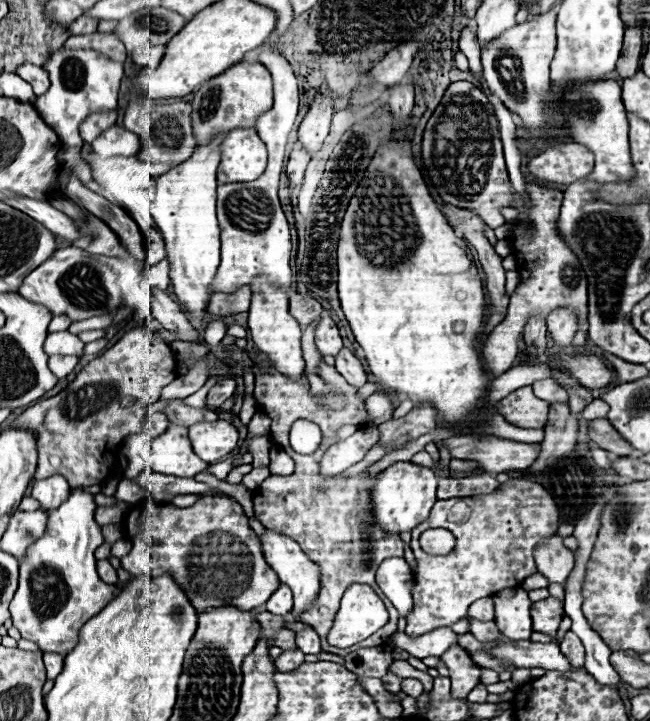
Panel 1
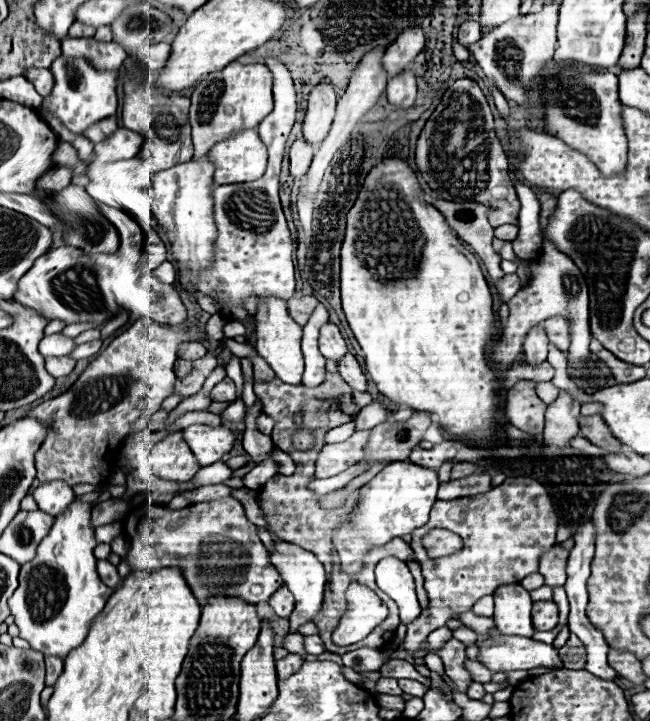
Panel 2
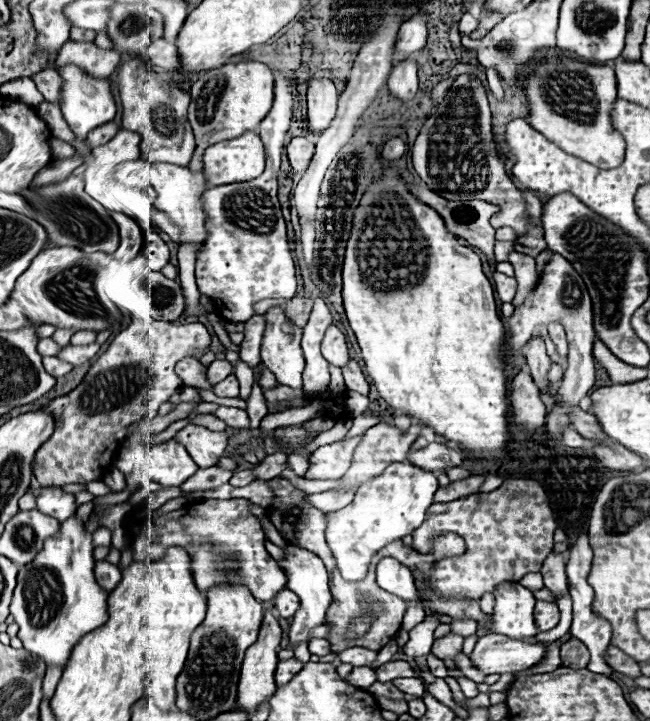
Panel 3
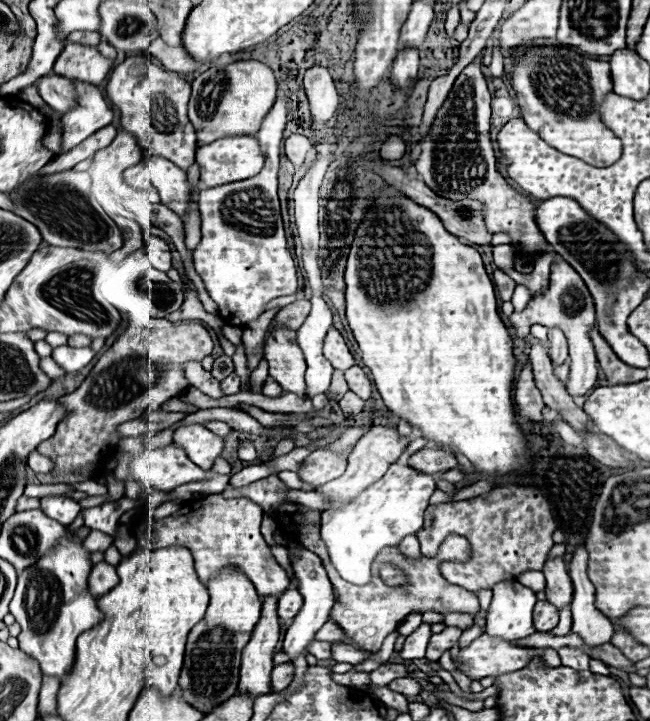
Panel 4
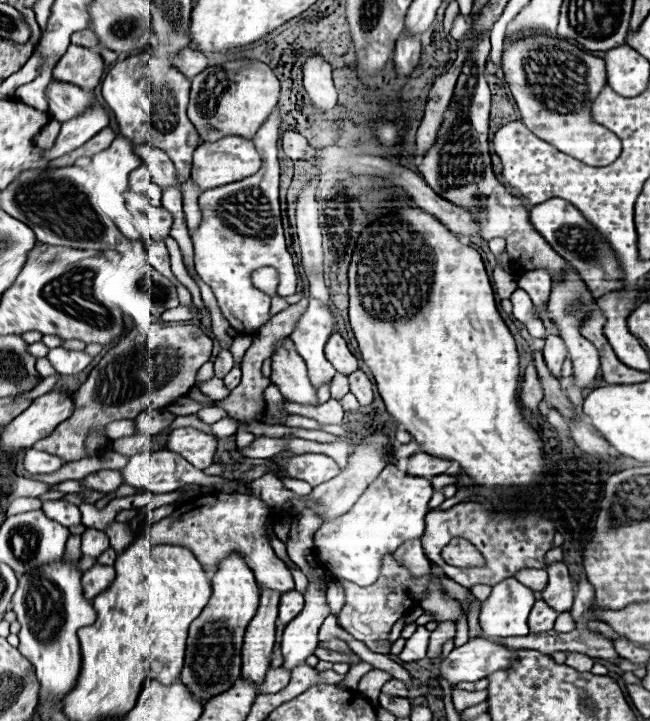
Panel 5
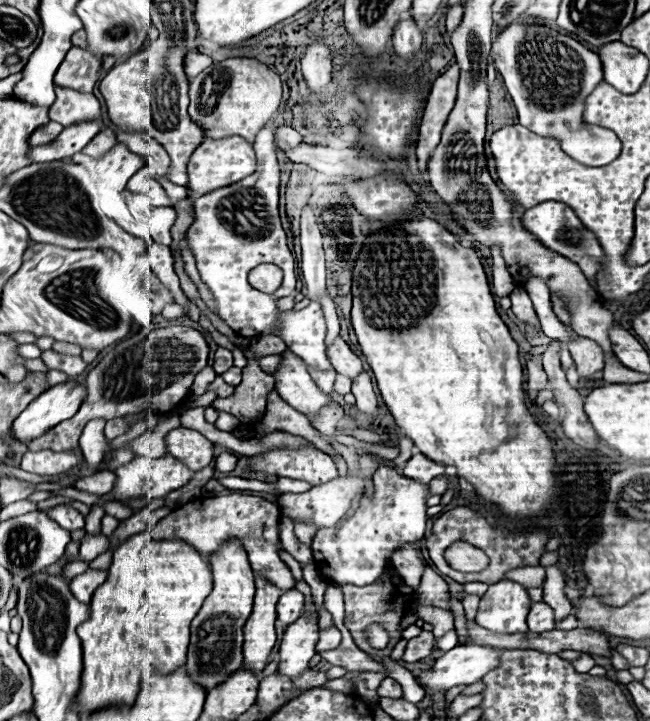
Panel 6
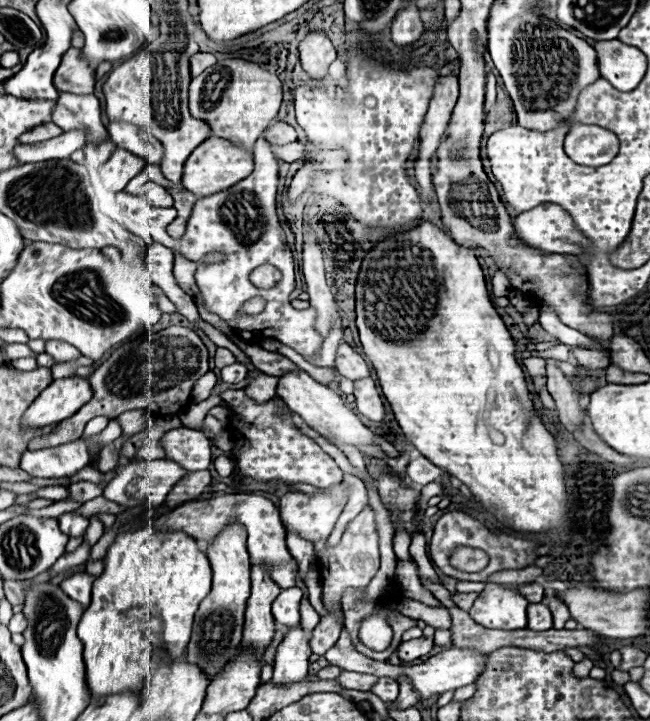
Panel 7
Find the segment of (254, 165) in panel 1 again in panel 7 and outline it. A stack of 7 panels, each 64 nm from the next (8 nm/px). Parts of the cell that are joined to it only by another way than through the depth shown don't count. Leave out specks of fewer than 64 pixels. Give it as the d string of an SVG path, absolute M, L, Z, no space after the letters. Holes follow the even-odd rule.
M208 138L192 152L192 156L188 156L188 160L184 164L182 186L188 192L202 198L202 196L210 196L214 192L230 188L232 184L244 180L252 170L254 170L252 152L248 152L246 148L240 148L240 146L236 146L224 138Z

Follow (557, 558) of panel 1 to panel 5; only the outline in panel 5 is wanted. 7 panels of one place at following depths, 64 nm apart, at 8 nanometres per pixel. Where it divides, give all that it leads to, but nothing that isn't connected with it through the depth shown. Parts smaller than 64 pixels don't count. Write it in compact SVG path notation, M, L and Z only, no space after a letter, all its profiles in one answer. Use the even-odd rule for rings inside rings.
M564 562L548 564L546 572L548 572L548 586L542 592L544 602L550 604L556 612L570 610L574 600L574 580L566 564Z

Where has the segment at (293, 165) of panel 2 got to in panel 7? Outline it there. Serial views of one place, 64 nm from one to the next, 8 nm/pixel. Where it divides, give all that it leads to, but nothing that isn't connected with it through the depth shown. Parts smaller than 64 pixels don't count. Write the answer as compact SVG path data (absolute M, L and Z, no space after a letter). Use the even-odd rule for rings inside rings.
M276 122L272 128L266 130L266 138L270 140L270 144L290 144L290 142L296 142L298 140L298 134L292 126L288 126L286 122Z

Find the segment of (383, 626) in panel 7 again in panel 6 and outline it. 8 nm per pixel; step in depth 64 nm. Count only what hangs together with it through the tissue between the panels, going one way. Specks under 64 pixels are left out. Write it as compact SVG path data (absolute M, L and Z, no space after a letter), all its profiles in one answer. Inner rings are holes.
M372 624L368 628L368 642L374 646L374 648L384 648L384 644L388 644L388 632L382 630L378 624Z

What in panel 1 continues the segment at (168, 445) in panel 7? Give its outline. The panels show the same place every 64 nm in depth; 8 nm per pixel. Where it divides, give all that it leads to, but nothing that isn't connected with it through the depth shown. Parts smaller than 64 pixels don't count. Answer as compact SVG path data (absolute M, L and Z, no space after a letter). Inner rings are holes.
M228 420L198 422L188 428L188 438L194 452L204 462L214 462L230 454L238 444L238 430Z

